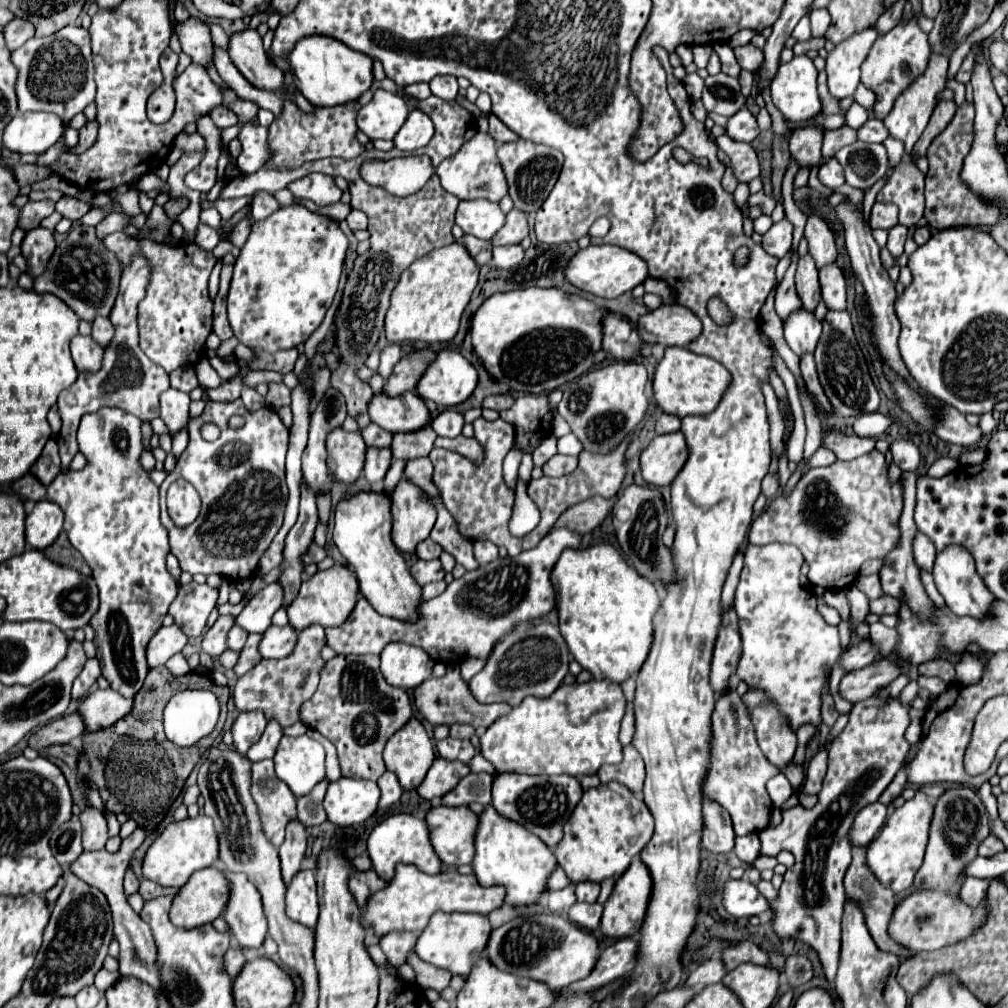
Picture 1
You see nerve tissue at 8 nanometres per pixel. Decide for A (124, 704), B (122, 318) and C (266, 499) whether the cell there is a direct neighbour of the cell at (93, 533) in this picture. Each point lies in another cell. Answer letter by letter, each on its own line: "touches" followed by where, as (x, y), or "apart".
A: touches (120, 693)
B: touches (98, 410)
C: touches (161, 522)

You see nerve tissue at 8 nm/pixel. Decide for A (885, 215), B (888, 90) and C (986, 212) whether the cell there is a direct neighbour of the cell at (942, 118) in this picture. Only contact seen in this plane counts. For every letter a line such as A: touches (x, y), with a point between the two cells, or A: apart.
A: apart
B: apart
C: touches (941, 132)

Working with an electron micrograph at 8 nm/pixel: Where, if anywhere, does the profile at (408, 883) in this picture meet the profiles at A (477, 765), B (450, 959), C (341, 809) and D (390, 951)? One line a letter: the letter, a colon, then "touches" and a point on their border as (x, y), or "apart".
A: apart
B: touches (450, 911)
C: apart
D: touches (399, 931)

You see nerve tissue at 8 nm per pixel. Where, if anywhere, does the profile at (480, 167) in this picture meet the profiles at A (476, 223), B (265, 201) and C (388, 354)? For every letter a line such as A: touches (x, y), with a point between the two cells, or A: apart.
A: touches (480, 198)
B: apart
C: apart

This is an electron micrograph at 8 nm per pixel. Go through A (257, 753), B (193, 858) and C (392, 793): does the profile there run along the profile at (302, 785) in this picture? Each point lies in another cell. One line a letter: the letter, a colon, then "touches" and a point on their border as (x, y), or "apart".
A: touches (277, 746)
B: apart
C: apart

